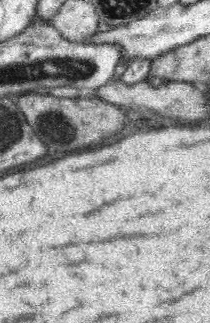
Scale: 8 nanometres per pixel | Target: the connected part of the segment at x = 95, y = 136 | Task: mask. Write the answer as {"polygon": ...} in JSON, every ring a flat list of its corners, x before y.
{"polygon":[[24,93,18,95,16,104,33,127,39,139,49,151,75,151,85,145,103,141,104,137,115,137,123,129,125,107,110,104,91,93,82,93,78,98,57,98,51,94]]}

